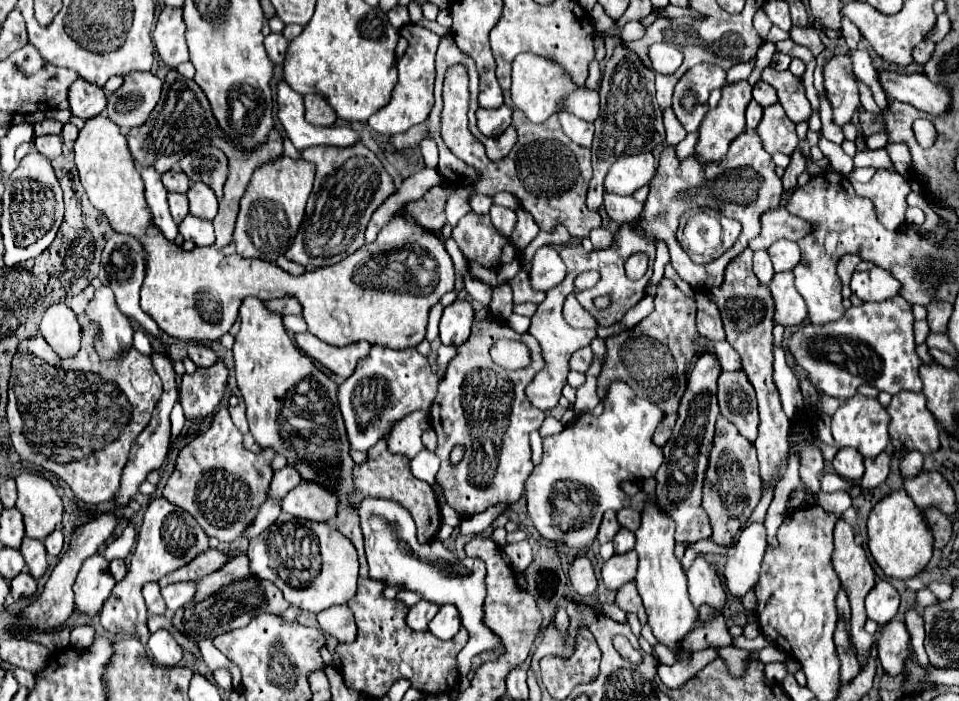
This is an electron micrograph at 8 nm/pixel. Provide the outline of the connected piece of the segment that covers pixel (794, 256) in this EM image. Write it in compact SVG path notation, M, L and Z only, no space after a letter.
M787 240L775 242L767 252L771 256L771 262L775 266L775 272L789 272L801 260L801 252L799 252L797 242L787 242Z

